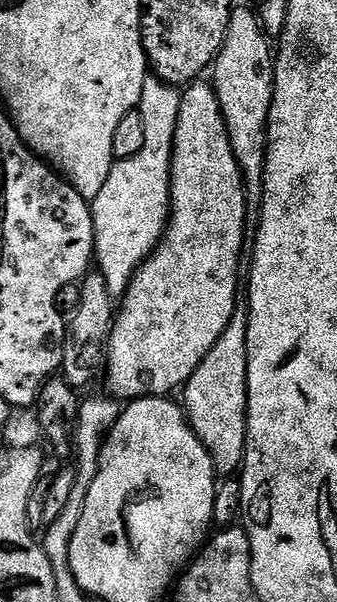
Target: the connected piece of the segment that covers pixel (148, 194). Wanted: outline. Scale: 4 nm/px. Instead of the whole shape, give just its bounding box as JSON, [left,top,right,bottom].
[90,77,181,297]

